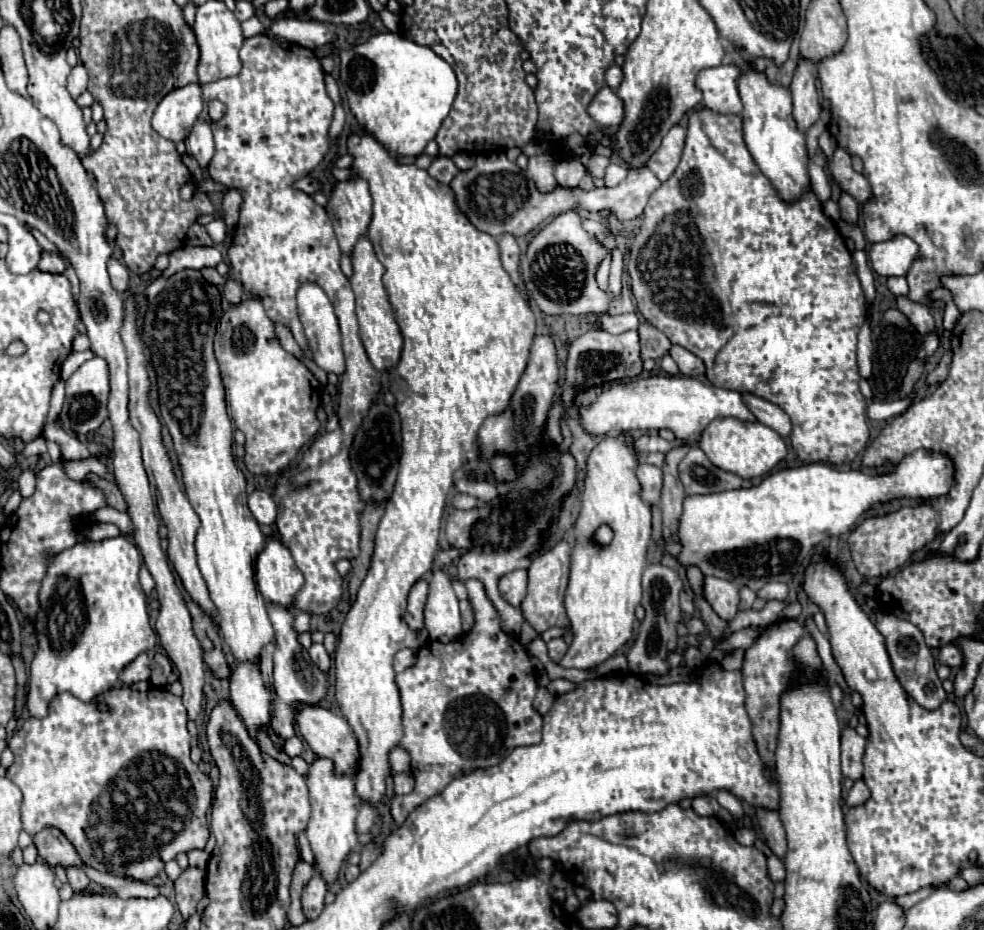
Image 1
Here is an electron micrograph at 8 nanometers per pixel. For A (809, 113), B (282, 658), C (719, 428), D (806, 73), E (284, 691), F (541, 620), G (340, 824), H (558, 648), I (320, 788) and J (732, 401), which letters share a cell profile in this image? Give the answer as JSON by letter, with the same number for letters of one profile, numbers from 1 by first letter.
{"A":1,"B":2,"C":3,"D":1,"E":2,"F":4,"G":5,"H":6,"I":5,"J":7}

